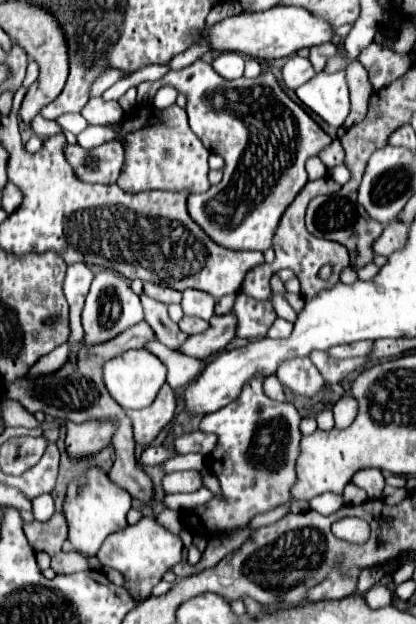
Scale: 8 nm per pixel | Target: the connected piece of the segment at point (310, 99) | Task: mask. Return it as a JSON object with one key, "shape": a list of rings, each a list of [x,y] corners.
{"shape":[[[320,72],[296,90],[296,96],[330,126],[340,128],[350,114],[346,72]]]}

